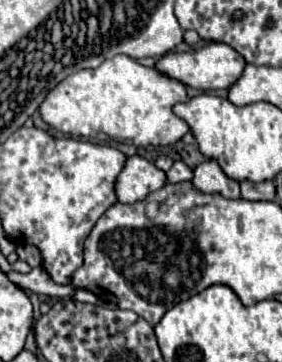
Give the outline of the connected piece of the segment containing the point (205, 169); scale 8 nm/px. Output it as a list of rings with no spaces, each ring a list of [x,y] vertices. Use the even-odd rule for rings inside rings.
[[[205,160],[195,168],[193,186],[201,192],[217,192],[223,198],[241,198],[239,194],[239,182],[231,180],[221,172],[219,164],[215,160]]]

